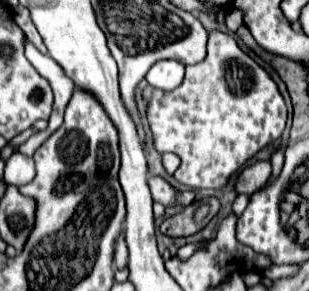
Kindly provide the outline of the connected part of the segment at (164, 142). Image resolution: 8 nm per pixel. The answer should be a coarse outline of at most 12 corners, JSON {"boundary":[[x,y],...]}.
{"boundary":[[235,38],[171,92],[145,88],[179,184],[225,188],[281,138],[287,106]]}

